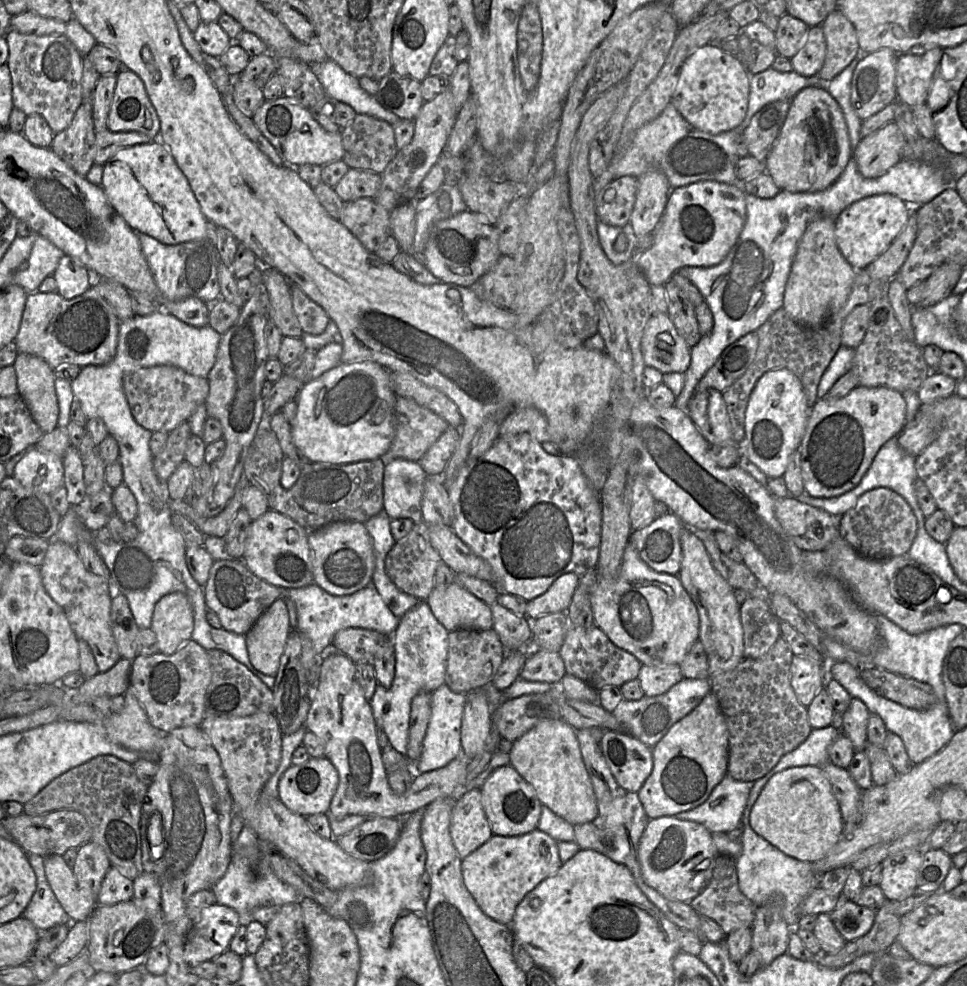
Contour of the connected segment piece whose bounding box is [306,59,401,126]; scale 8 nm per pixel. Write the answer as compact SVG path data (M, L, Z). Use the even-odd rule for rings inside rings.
M336 62L306 63L320 81L326 98L351 106L357 114L373 116L396 125L401 119L385 110L376 100L379 81L368 77L359 79L345 72Z

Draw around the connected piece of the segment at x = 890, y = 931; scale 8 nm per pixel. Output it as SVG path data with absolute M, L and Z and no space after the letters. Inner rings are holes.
M886 900L876 910L874 923L870 931L856 940L847 942L835 954L817 956L818 963L826 968L843 968L857 958L867 953L883 953L888 950L901 928L901 917L897 915L899 901Z

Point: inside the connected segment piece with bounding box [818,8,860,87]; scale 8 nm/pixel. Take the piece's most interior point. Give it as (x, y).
(842, 46)

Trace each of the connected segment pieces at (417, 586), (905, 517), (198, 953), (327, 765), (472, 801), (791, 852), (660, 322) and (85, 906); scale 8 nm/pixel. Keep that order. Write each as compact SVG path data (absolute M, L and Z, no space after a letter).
M424 522L414 524L406 537L396 541L385 559L386 573L396 587L420 601L426 601L435 587L435 572L442 561L430 542L428 527Z
M876 488L865 492L857 504L837 518L840 537L858 554L873 560L906 555L917 532L917 521L910 506L896 492Z
M214 903L203 909L196 920L194 920L184 946L184 960L189 968L193 969L201 962L212 960L225 952L241 923L242 920L239 914L228 906Z
M310 757L299 765L290 765L280 778L279 798L293 812L304 817L316 813L326 813L336 792L339 775L336 767L327 757Z
M473 788L456 800L451 814L450 833L461 859L491 838L493 833L484 815L481 789Z
M801 766L773 775L750 812L750 826L781 852L802 862L824 858L843 832L839 804L822 767Z
M668 313L651 315L641 340L645 366L663 374L685 373L691 361L691 347L678 333Z
M61 855L45 857L44 867L48 884L71 921L88 921L98 905L91 890L78 882Z

